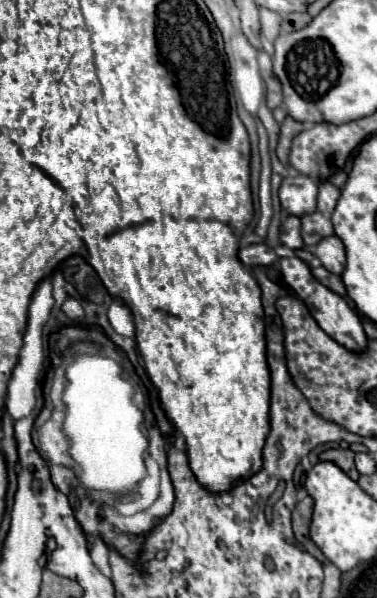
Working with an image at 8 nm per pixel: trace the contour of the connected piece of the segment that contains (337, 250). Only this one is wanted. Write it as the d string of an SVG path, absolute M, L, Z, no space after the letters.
M331 236L331 238L323 238L317 246L315 246L315 256L321 260L321 264L341 276L343 274L343 268L345 268L345 248L343 248L343 242L337 238L337 236Z

